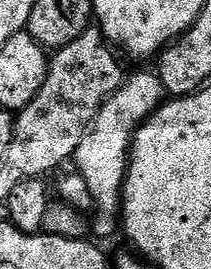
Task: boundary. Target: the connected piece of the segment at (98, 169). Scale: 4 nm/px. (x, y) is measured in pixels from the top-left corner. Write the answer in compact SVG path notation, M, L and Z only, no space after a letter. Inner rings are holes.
M152 71L137 72L128 77L121 89L99 110L93 127L86 132L75 157L76 171L87 182L87 188L93 199L92 207L97 212L97 221L91 224L101 236L109 236L119 228L121 211L121 187L125 185L125 169L129 166L129 150L133 143L133 134L140 128L151 113L157 111L166 99L163 82Z

